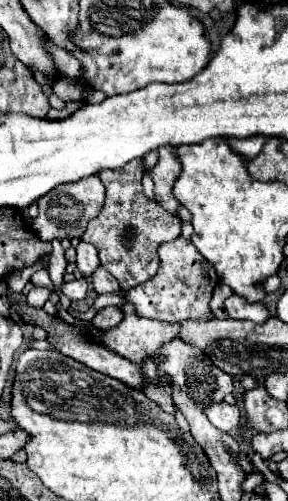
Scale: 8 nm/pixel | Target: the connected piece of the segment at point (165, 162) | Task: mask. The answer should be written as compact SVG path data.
M168 146L160 148L158 164L150 170L150 176L154 180L154 194L158 198L158 204L168 212L176 212L180 206L180 202L172 194L172 186L174 186L176 178L180 176L180 170L182 170L182 166L176 160L176 152Z

